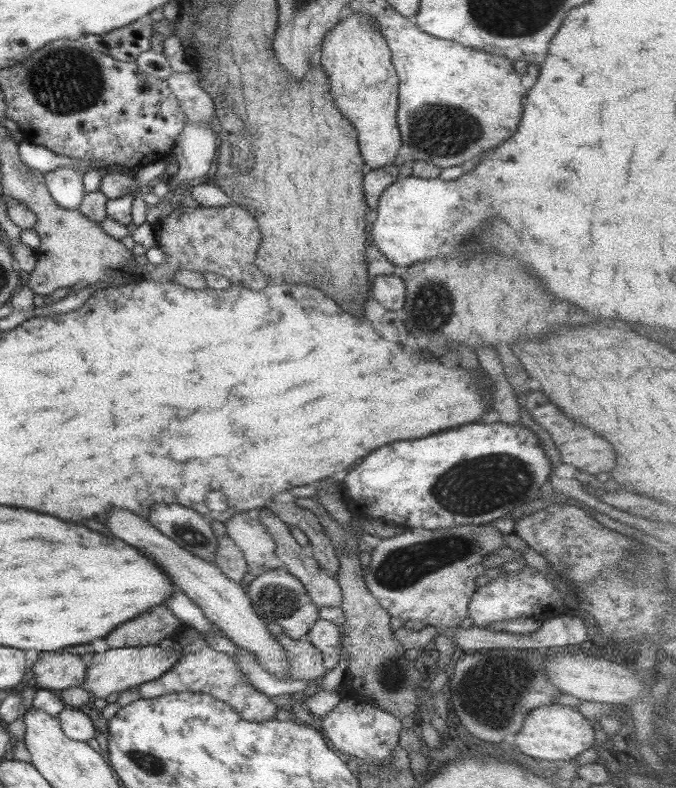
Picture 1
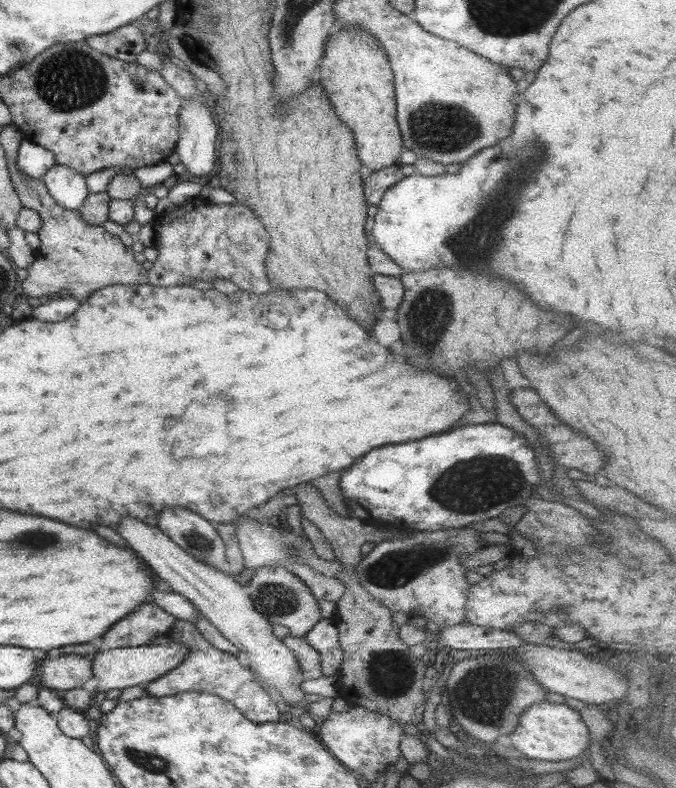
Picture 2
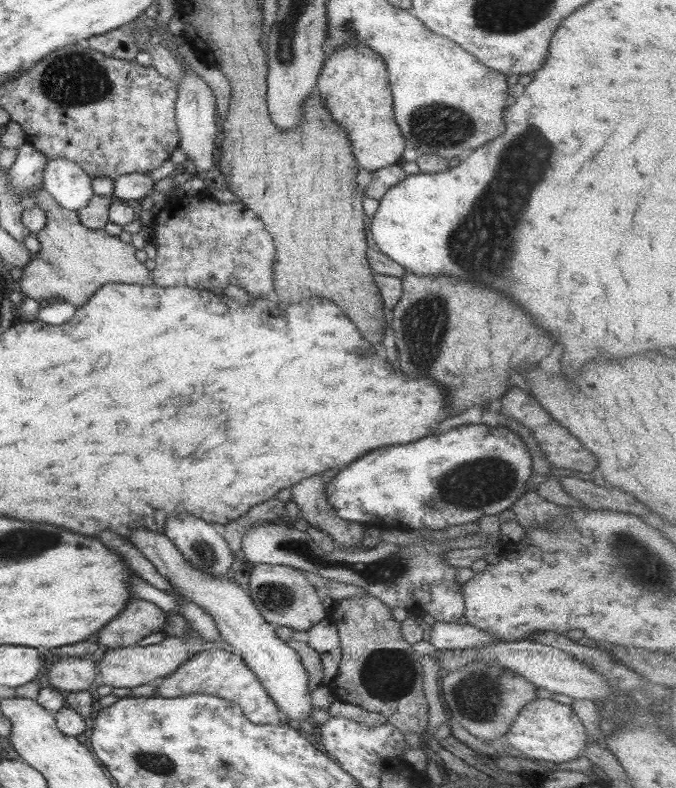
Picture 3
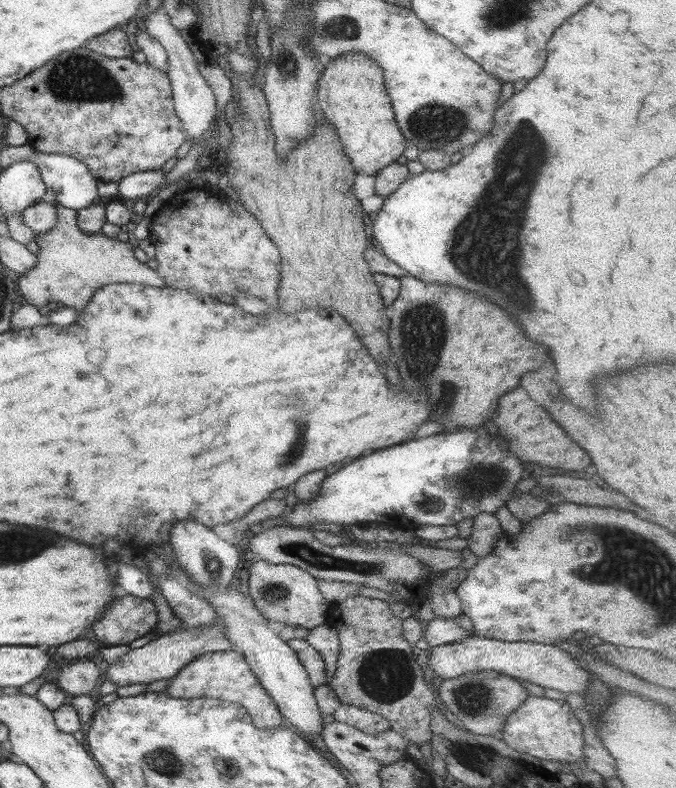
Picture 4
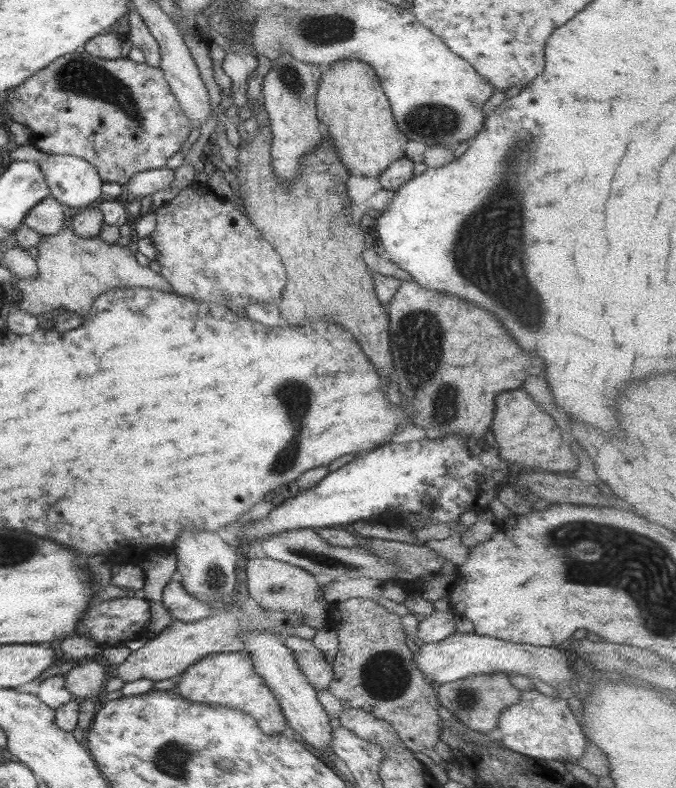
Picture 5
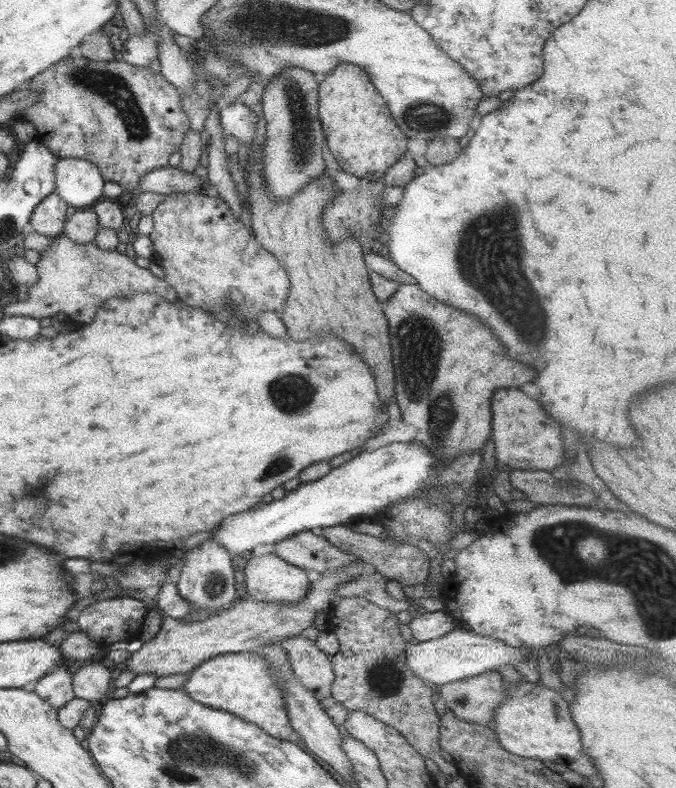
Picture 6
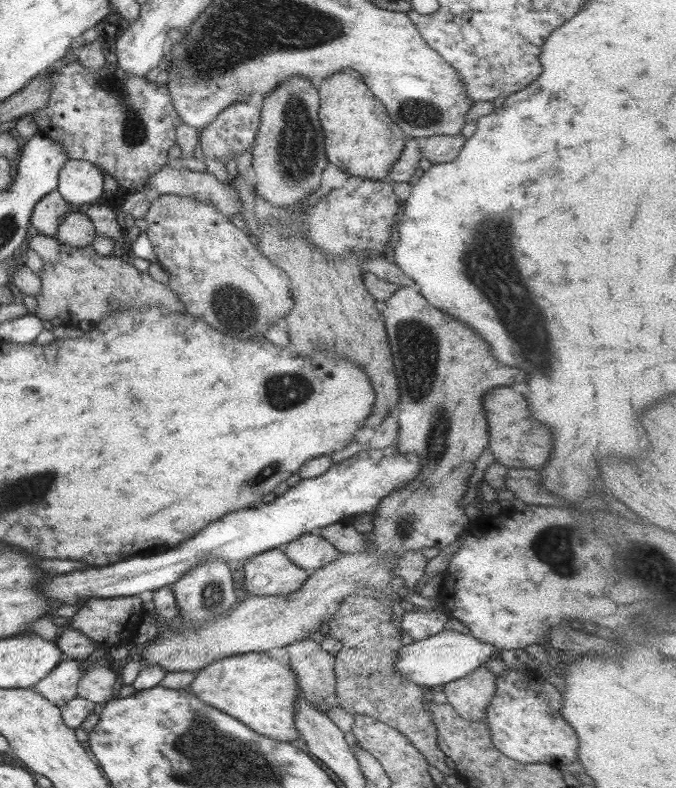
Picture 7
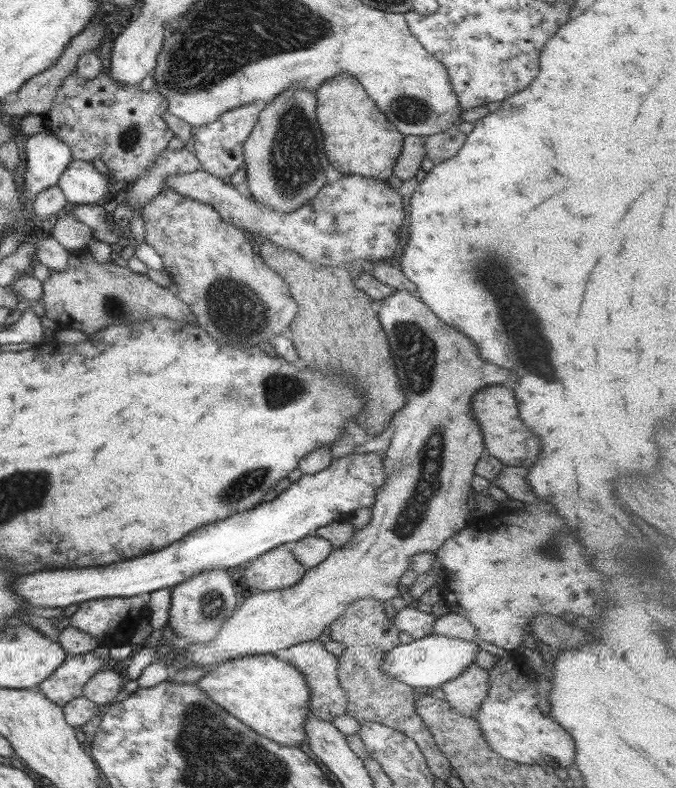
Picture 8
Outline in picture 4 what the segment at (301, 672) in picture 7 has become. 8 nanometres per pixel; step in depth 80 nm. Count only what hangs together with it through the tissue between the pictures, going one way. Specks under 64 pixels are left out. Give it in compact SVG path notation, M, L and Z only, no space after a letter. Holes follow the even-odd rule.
M289 639L285 644L294 650L300 665L305 669L312 687L326 684L326 670L321 655L306 639Z

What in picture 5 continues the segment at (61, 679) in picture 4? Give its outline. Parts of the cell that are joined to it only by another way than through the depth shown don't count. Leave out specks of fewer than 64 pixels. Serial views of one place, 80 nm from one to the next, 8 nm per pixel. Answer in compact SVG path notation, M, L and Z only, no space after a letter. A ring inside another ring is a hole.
M92 660L83 665L73 667L69 672L63 674L65 688L76 699L88 699L97 696L106 682L105 675L108 674L101 665Z

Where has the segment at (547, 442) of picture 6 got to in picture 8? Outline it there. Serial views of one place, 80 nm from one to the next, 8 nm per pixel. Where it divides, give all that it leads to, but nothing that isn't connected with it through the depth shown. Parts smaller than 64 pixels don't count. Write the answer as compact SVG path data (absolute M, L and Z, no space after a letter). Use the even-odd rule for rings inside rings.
M489 385L478 388L470 398L470 416L473 416L479 429L485 454L495 457L501 464L512 467L531 467L540 449L538 438L521 421L511 385Z

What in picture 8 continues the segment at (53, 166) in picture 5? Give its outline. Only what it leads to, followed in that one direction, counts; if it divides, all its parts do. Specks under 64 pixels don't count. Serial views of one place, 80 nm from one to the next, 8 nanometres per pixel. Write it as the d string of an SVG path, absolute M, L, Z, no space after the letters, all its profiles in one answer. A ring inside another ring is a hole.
M73 158L56 185L60 187L66 201L75 205L88 205L100 204L110 198L107 182L108 179L91 162Z

